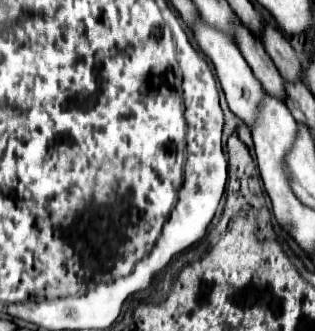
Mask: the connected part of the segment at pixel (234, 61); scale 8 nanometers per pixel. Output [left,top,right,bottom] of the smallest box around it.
[193,16,263,128]

